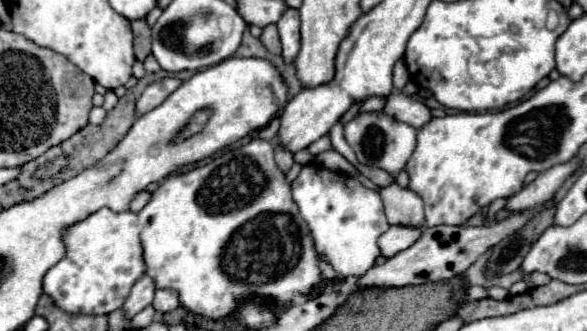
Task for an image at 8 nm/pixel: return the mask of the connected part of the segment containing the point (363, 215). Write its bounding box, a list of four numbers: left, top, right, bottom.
[292,163,390,277]

